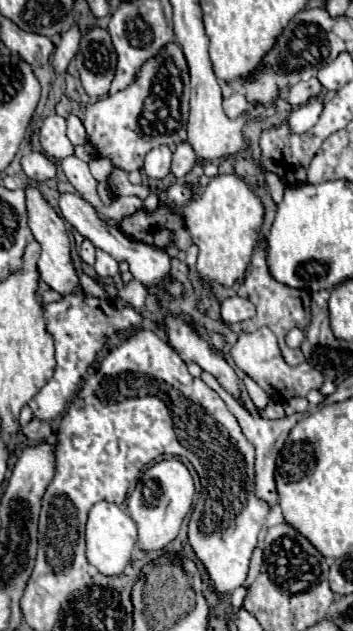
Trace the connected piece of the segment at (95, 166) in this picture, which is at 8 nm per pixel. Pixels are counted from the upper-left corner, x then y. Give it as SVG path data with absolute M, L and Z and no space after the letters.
M98 156L90 162L90 172L98 182L106 182L112 170L114 170L114 164L110 164L110 160L106 160L106 158Z

